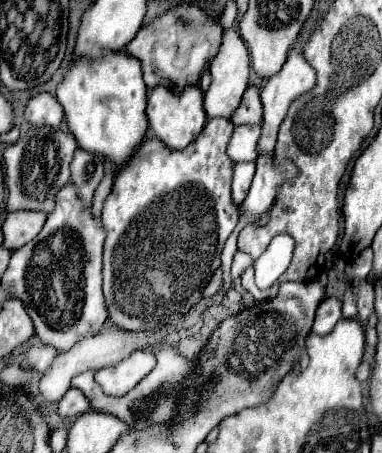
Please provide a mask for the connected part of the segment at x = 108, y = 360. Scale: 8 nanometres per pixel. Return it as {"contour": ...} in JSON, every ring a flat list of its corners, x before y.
{"contour":[[107,327,107,329,103,329,103,333,97,333,95,337,87,337,85,341,79,341,73,349,65,351,65,353,59,353,59,355,55,357,51,369,49,369,49,371,41,377,41,381,39,381,39,391,41,391,43,399,47,399,47,401,59,401,59,399,67,393,69,383,71,383,71,379,73,379,75,375,85,373,85,371,91,371,91,369,93,369,93,371,99,371,99,369,105,369,105,367,109,367,109,365,119,363,121,359,127,357,129,351,133,353,135,349,139,349,139,347,143,345,143,341,145,341,147,335,151,335,151,333,143,333,143,331,139,331,139,333,129,333,129,331,121,331,121,329]]}

